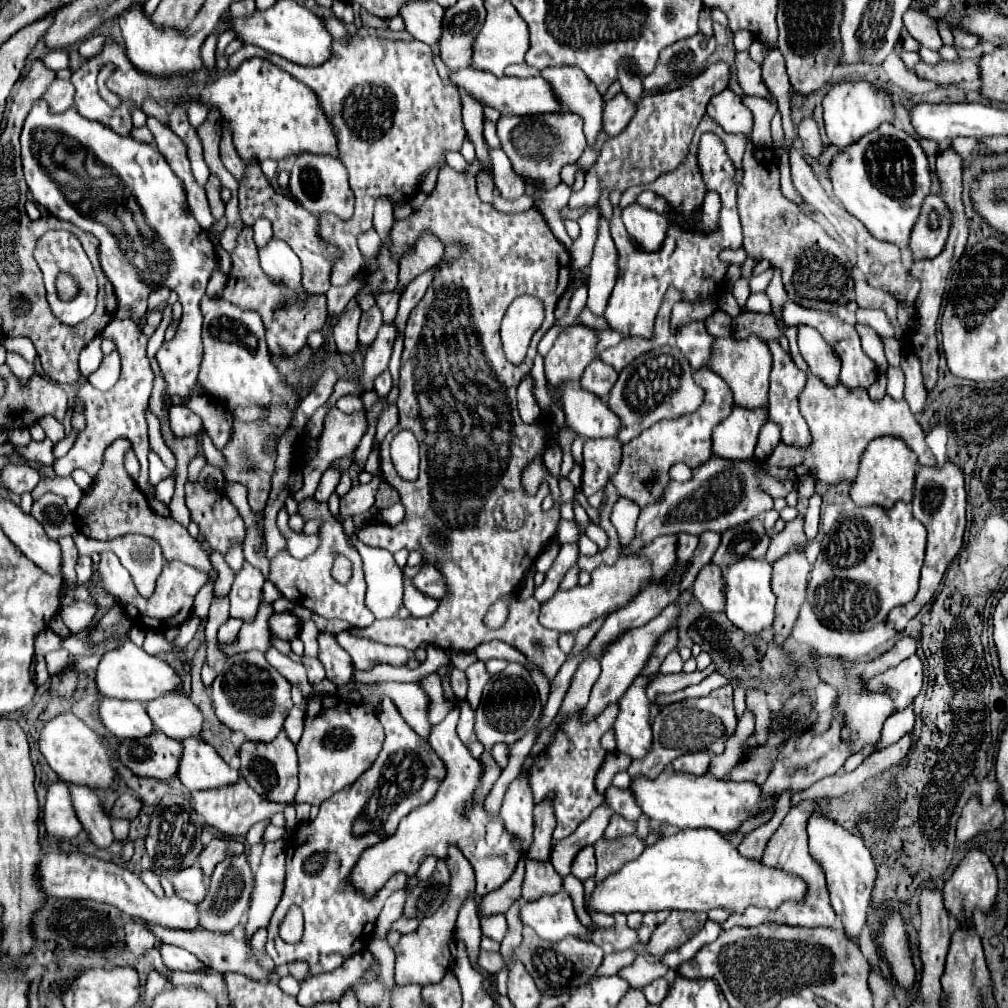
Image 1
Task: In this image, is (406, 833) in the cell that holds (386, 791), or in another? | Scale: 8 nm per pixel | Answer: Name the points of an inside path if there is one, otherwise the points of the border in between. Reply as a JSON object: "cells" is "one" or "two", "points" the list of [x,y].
{"cells":"two","points":[[370,848],[380,843],[380,841],[391,837],[396,832],[396,829],[398,829],[400,821],[406,815],[430,802],[433,798]]}

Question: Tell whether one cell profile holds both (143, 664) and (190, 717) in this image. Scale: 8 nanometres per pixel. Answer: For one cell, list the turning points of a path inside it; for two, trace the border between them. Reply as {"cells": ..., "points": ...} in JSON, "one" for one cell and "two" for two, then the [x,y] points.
{"cells":"two","points":[[145,704],[148,701],[157,699],[158,697],[165,695],[166,693],[179,692],[181,690]]}

